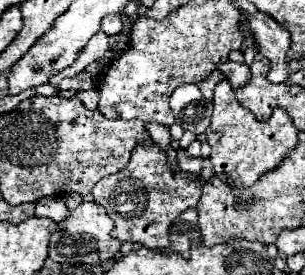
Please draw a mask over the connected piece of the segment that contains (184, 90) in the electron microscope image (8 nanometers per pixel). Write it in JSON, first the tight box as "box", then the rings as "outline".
{"box":[169,84,213,134],"outline":[[[183,84],[171,94],[169,108],[175,116],[175,124],[193,134],[201,134],[209,126],[213,104],[195,84]]]}

